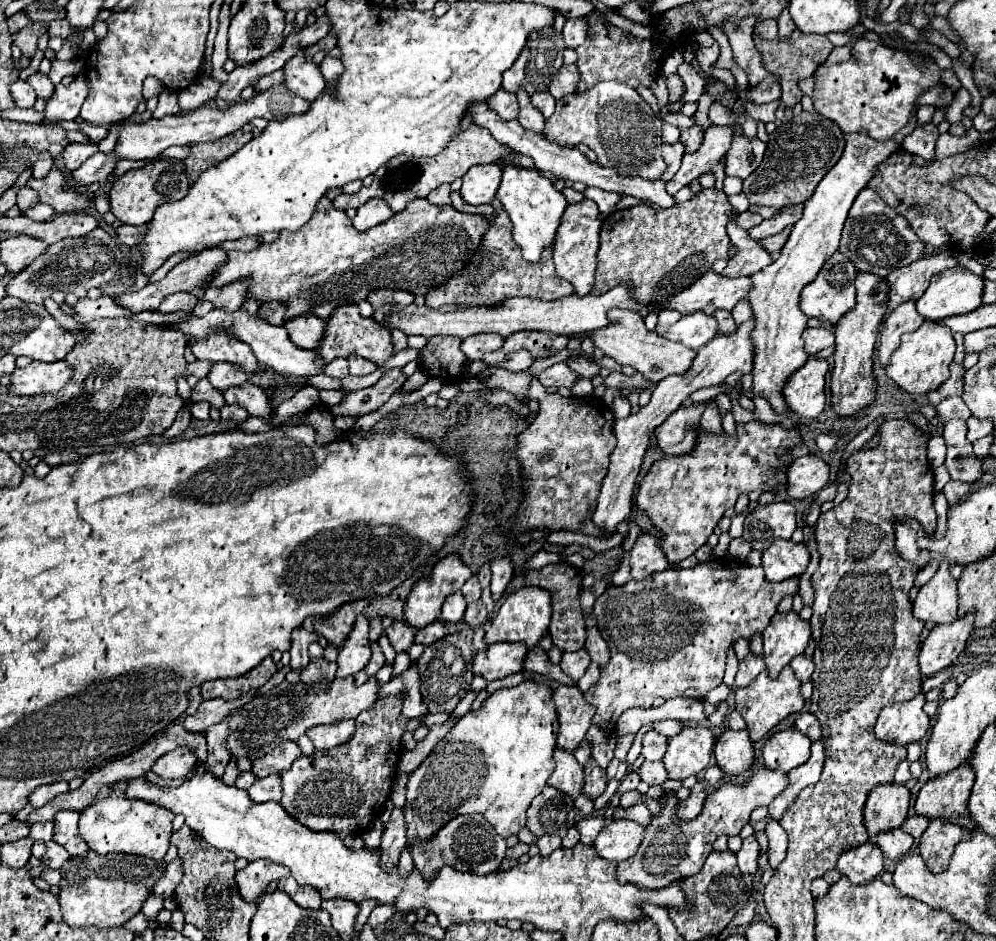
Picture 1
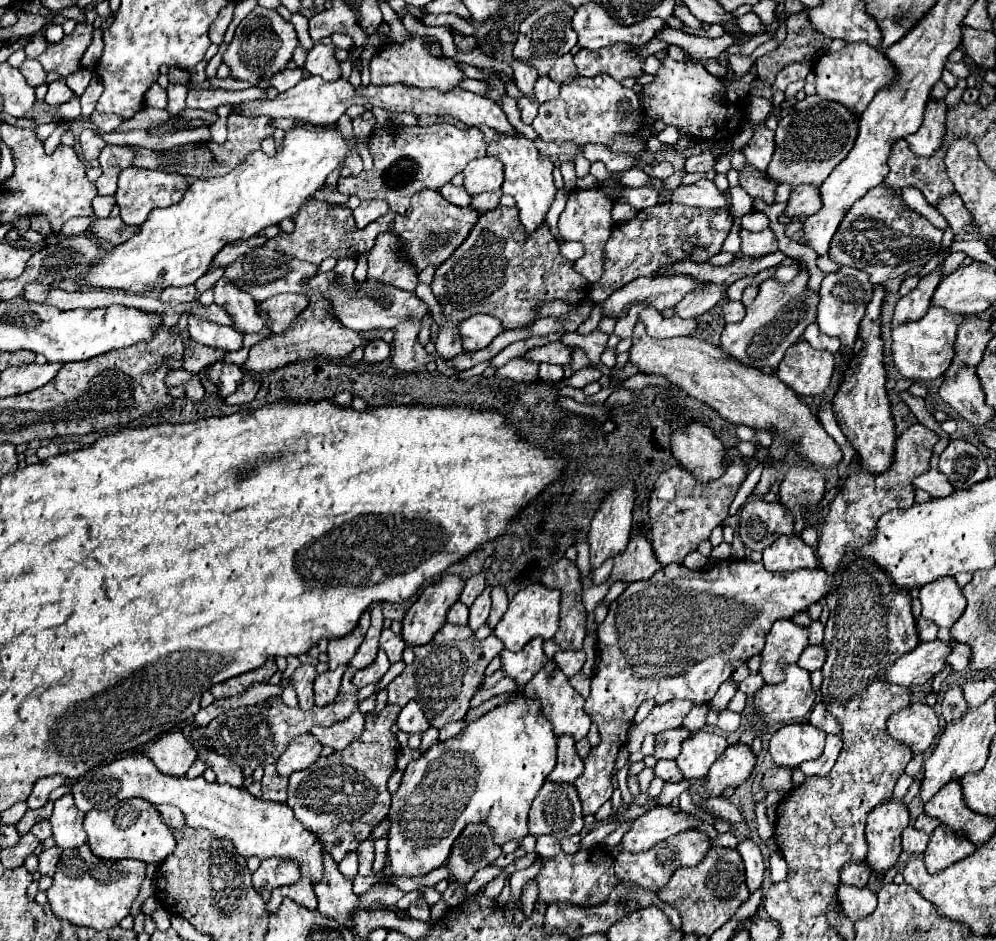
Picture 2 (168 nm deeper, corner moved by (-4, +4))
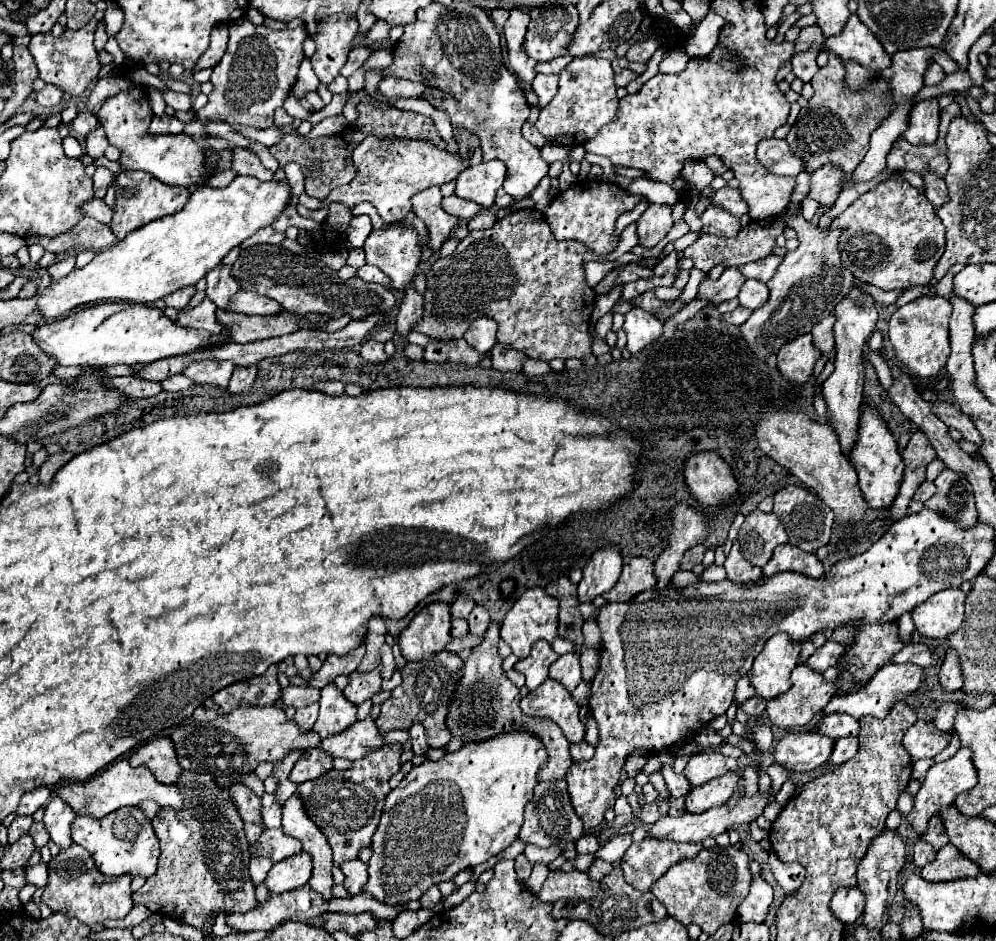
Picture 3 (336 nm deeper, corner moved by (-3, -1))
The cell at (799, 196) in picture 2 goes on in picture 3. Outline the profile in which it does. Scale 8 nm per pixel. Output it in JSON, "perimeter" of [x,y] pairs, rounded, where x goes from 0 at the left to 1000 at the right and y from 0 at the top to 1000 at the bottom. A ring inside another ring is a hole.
{"perimeter":[[[829,173],[823,180],[819,180],[815,184],[815,199],[813,199],[813,211],[819,211],[823,218],[835,218],[843,203],[845,203],[845,190],[849,188],[849,184],[835,175]]]}

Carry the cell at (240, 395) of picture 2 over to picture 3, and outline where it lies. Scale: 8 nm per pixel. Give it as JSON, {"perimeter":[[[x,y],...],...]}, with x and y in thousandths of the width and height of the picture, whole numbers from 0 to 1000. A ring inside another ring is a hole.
{"perimeter":[[[251,388],[251,390],[237,390],[235,399],[233,399],[231,407],[229,407],[229,416],[231,418],[251,416],[255,403],[257,403],[257,390],[255,388]]]}

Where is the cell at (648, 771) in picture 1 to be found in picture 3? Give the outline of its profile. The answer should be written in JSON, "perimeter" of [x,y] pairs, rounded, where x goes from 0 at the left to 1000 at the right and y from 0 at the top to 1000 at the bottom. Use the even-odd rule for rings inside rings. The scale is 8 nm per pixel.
{"perimeter":[[[667,813],[663,821],[667,824],[667,830],[669,830],[675,847],[687,847],[693,841],[693,830],[685,821],[677,821],[677,817],[673,813]]]}

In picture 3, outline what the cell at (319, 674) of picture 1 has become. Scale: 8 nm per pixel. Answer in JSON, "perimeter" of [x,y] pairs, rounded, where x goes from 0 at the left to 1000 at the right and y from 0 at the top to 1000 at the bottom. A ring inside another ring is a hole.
{"perimeter":[[[333,726],[323,732],[321,741],[321,760],[315,770],[315,777],[321,781],[321,787],[347,777],[357,768],[357,751],[343,739],[343,734]]]}

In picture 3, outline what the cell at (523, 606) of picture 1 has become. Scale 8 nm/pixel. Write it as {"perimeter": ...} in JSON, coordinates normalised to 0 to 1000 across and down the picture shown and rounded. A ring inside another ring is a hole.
{"perimeter":[[[538,624],[538,626],[530,626],[508,651],[502,666],[502,677],[510,683],[510,688],[520,700],[526,700],[532,696],[532,688],[536,681],[546,679],[554,683],[560,675],[558,671],[560,671],[560,639],[556,634],[550,634],[546,626]]]}

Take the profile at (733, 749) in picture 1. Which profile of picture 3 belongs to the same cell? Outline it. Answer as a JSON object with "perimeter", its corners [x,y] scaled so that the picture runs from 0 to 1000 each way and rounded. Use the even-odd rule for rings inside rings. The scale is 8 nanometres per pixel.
{"perimeter":[[[729,821],[727,826],[719,826],[703,836],[695,836],[695,841],[687,851],[689,864],[707,864],[715,858],[727,855],[739,841],[741,832],[743,832],[741,821]]]}

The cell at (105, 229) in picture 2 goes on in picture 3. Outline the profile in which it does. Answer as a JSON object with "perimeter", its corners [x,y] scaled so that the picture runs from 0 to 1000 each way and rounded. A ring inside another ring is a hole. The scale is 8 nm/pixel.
{"perimeter":[[[84,231],[68,248],[58,250],[56,254],[49,255],[48,252],[44,251],[30,251],[25,256],[27,261],[38,259],[46,267],[57,270],[60,267],[70,267],[70,265],[80,265],[80,262],[106,265],[116,258],[116,252],[108,239],[102,239],[96,233]]]}

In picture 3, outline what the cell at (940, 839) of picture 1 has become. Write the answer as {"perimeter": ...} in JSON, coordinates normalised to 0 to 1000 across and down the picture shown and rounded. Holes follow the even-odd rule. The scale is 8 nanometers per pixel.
{"perimeter":[[[950,898],[942,904],[940,915],[932,917],[926,926],[924,932],[932,938],[946,938],[946,936],[960,936],[960,934],[970,934],[970,932],[980,932],[984,923],[968,911],[958,898]]]}

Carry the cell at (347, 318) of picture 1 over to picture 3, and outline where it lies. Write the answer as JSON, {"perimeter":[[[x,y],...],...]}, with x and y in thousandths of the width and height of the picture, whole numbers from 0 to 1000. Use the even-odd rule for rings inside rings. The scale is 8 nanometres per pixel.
{"perimeter":[[[365,282],[359,286],[358,292],[369,301],[380,301],[387,306],[392,306],[392,296],[379,284]]]}

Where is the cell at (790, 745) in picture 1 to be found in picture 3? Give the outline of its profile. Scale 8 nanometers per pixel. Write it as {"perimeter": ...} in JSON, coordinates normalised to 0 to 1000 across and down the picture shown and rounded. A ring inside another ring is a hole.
{"perimeter":[[[801,779],[789,781],[779,798],[777,807],[793,819],[815,819],[833,807],[837,796],[837,785],[823,779]]]}

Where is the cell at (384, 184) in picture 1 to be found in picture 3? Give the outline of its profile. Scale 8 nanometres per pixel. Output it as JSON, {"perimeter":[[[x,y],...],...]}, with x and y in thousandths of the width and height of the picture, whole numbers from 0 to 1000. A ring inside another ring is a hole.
{"perimeter":[[[369,146],[359,158],[353,163],[357,175],[357,188],[349,197],[341,197],[331,203],[325,211],[323,220],[331,216],[343,216],[349,222],[355,222],[363,214],[371,214],[386,237],[396,237],[408,233],[414,222],[414,207],[422,205],[434,197],[446,197],[458,190],[470,171],[462,165],[454,165],[448,158],[438,158],[430,150],[382,150],[378,146]]]}

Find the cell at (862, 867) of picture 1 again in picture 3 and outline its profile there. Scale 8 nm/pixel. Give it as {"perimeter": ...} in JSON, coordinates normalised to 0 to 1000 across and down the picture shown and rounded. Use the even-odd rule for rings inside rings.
{"perimeter":[[[841,945],[835,953],[833,966],[845,983],[855,983],[867,968],[867,951],[863,945]]]}

